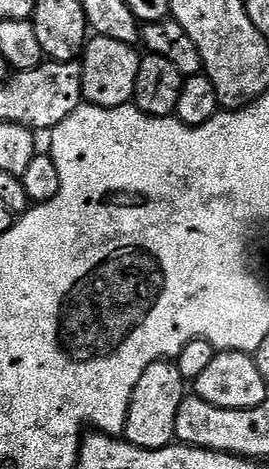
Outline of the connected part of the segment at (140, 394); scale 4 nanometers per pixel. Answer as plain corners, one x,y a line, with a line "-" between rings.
163,361
148,365
148,369
144,369
144,377
136,381
136,389
132,393
124,432
125,442
145,451
159,451
162,447
171,446
176,439
176,413
187,391
187,380
182,378
177,362

